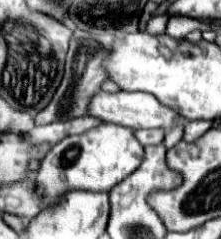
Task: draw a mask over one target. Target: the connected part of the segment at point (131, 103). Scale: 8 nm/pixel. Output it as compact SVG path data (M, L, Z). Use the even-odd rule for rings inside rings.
M127 91L95 93L87 107L87 115L89 113L105 123L123 125L129 129L171 129L177 117L175 111L161 105L153 95Z

